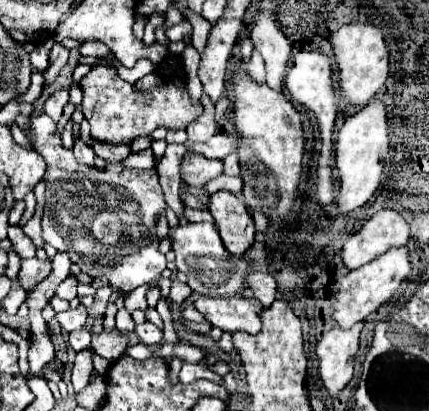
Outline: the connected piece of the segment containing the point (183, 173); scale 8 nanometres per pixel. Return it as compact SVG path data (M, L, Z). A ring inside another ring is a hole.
M186 152L180 162L180 178L188 186L202 186L202 182L208 182L210 178L222 174L222 162L220 160L208 160L198 158L198 154Z

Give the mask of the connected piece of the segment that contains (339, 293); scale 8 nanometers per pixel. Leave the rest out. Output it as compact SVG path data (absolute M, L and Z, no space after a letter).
M406 246L388 250L386 254L378 256L374 262L360 266L356 270L350 270L344 276L344 280L340 280L338 290L334 292L336 302L334 302L332 318L336 320L336 326L342 328L342 330L348 330L356 322L362 322L370 312L374 312L382 304L386 304L394 296L394 292L398 290L402 280L410 274L410 270L412 270L412 266L410 266L410 260L408 260Z

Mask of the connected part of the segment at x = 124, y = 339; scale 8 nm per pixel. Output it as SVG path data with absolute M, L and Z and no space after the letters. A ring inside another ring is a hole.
M116 328L110 332L102 330L100 334L92 336L92 350L98 356L106 358L108 362L116 362L126 352L126 348L128 348L128 336L120 334Z

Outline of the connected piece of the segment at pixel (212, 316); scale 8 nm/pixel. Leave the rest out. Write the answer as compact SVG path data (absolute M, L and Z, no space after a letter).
M242 294L236 296L224 296L224 298L196 298L194 308L206 318L210 326L216 326L220 330L228 332L248 332L258 334L260 330L260 310L258 302L254 298L246 298Z

